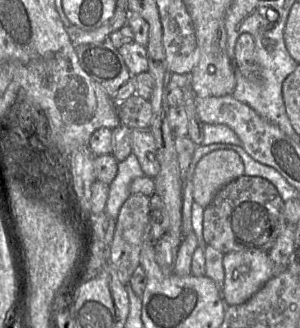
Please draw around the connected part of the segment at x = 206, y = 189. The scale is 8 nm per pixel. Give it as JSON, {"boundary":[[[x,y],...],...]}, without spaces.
{"boundary":[[[218,149],[204,155],[193,173],[193,199],[202,208],[228,183],[245,175],[240,156],[230,149]]]}

